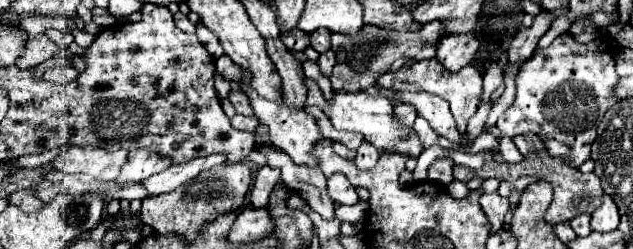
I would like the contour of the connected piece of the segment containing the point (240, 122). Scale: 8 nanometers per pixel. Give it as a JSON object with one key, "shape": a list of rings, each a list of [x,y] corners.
{"shape":[[[236,114],[234,118],[232,118],[232,124],[234,124],[234,128],[238,128],[238,130],[244,130],[244,132],[254,132],[256,130],[256,126],[260,124],[258,122],[258,118],[254,118],[254,116],[242,116],[242,114]]]}

